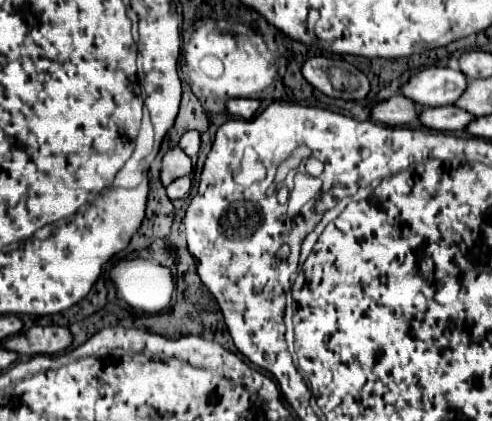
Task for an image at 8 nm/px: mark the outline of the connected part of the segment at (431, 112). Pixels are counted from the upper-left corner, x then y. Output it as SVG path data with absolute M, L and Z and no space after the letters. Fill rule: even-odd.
M456 105L448 107L432 107L432 109L422 109L420 121L428 129L436 131L464 131L468 123L472 123L476 117Z

